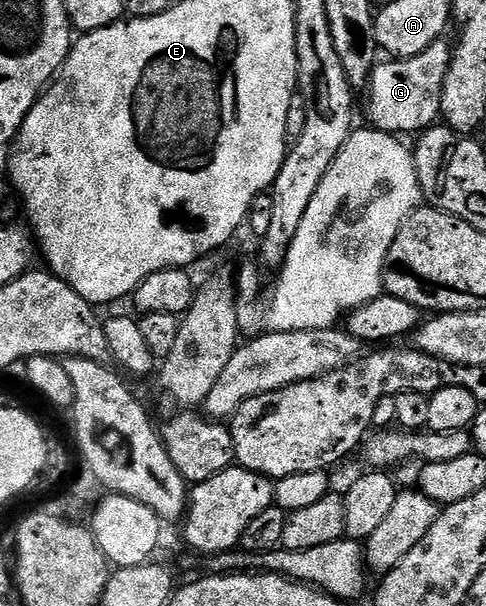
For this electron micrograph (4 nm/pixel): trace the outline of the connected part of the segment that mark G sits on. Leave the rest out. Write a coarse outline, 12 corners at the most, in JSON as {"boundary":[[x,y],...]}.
{"boundary":[[450,41],[374,67],[365,112],[378,132],[438,123]]}

